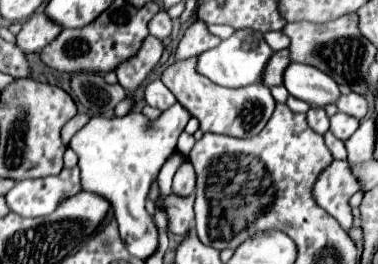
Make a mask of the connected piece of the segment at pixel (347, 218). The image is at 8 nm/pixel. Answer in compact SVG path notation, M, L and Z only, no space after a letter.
M333 160L329 168L321 172L315 182L313 196L321 208L325 208L345 232L353 228L353 214L349 206L349 198L359 190L357 180L353 178L349 164L341 160Z

